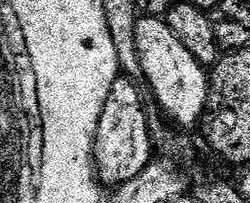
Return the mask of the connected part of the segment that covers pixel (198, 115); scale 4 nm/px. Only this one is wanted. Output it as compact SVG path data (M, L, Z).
M141 16L135 26L135 46L139 50L145 84L153 91L158 106L162 108L160 111L178 129L189 128L192 124L193 127L200 125L209 97L209 78L203 65L191 58L187 46L183 46L183 42L179 42L179 38L171 34L171 26L167 26L162 17Z

